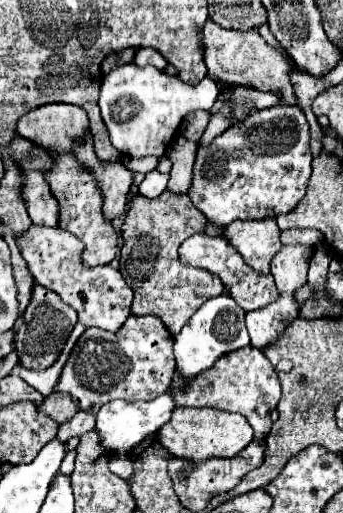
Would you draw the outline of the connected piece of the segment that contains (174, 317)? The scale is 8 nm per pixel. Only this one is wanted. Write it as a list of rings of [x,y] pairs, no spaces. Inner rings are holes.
[[[133,186],[131,192],[135,192],[135,198],[121,226],[123,248],[119,258],[119,272],[135,292],[131,312],[137,316],[159,316],[175,336],[203,300],[215,298],[225,290],[215,274],[179,262],[179,246],[189,236],[203,232],[203,222],[207,222],[207,218],[193,206],[187,194],[173,194],[165,190],[159,198],[149,200],[139,194],[137,186]]]

